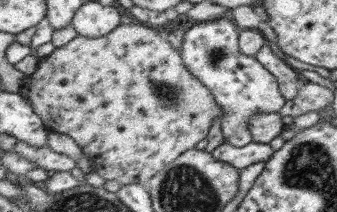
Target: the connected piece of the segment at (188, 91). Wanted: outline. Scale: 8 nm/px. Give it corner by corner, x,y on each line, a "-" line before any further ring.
140,22
122,24
109,35
100,38
86,38
78,35
66,46
56,49
51,55
43,58
38,65
37,71
25,78
20,92
25,100
30,102
34,112
47,121
49,125
48,132
56,131
74,138
78,146
82,147
84,154
92,159
93,172
96,172
105,180
116,181
120,185
150,181
158,175
158,172
174,163
174,160
180,159
182,155
192,150
200,140
207,139
210,129
214,125
214,120
224,119
224,112
218,106
214,93
186,66
183,51
180,52
180,50
174,48
164,36
160,36
156,30
152,30
148,26
140,25

